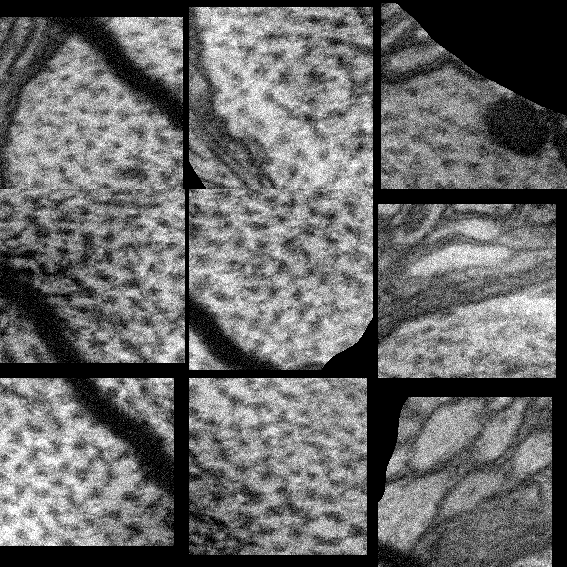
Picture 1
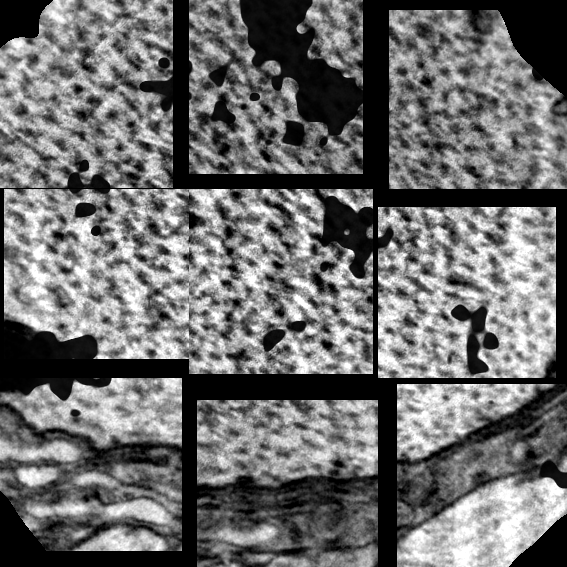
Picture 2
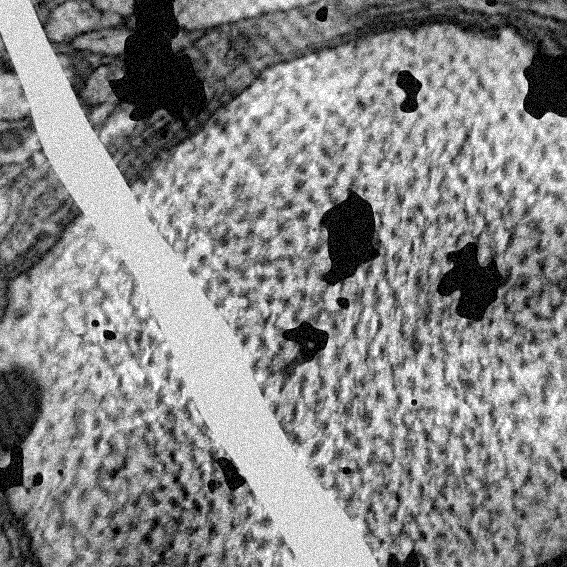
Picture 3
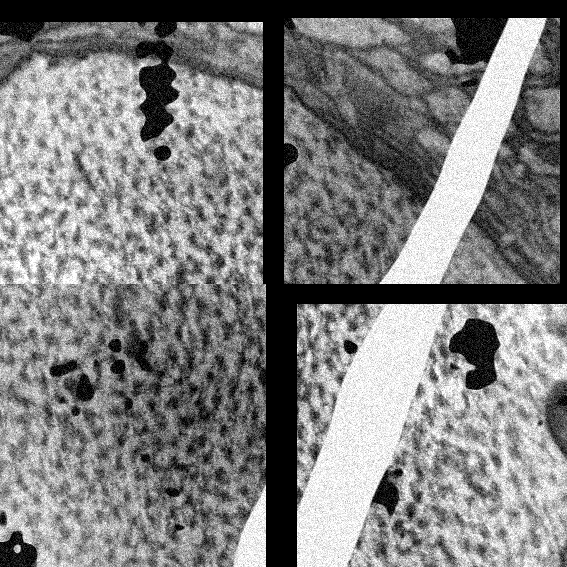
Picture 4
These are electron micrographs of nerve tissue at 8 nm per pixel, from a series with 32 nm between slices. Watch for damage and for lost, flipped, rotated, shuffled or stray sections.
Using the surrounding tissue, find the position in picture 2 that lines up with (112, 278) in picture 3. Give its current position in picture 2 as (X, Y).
(176, 382)

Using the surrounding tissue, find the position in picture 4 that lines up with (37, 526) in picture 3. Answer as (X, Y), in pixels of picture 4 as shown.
(557, 543)

